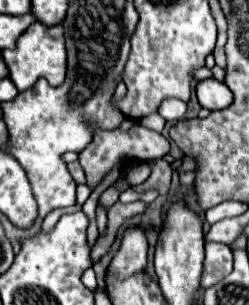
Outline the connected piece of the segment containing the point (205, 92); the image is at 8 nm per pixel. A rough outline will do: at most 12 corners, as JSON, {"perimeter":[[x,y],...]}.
{"perimeter":[[215,78],[197,84],[199,104],[223,110],[233,102],[231,90]]}

